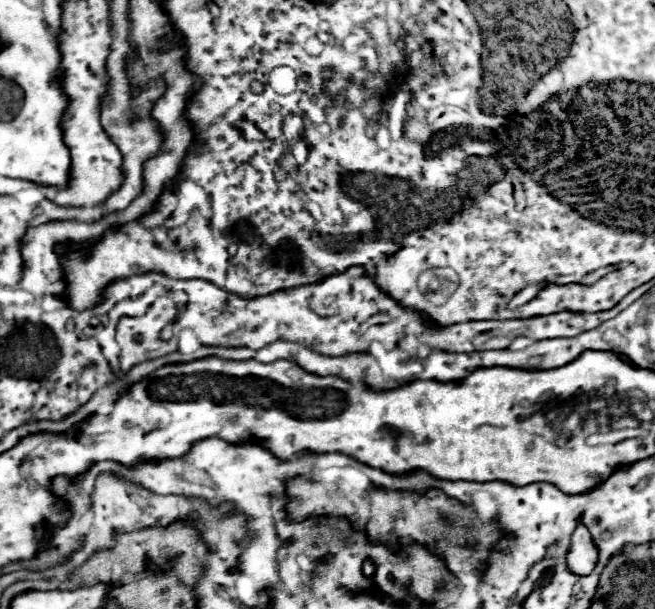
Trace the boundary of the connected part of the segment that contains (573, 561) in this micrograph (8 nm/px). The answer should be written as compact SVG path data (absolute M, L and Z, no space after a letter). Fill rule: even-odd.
M571 539L567 551L567 569L575 575L589 575L597 565L597 557L599 557L597 549L577 549L575 539Z

